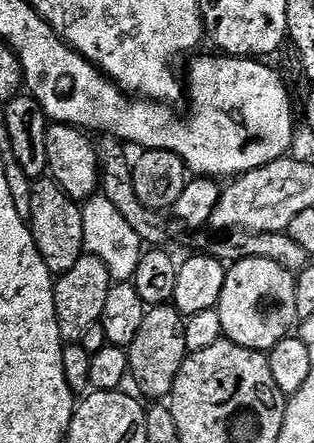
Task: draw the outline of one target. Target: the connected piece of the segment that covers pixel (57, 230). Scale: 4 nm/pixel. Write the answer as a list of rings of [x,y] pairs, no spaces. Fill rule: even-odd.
[[[51,179],[33,180],[30,187],[32,190],[28,193],[26,217],[30,222],[34,243],[52,274],[59,275],[70,271],[70,267],[74,267],[74,263],[78,263],[78,259],[85,256],[86,253],[84,236],[82,235],[82,208],[70,195],[66,195],[66,191],[62,191],[62,187],[57,181]]]

